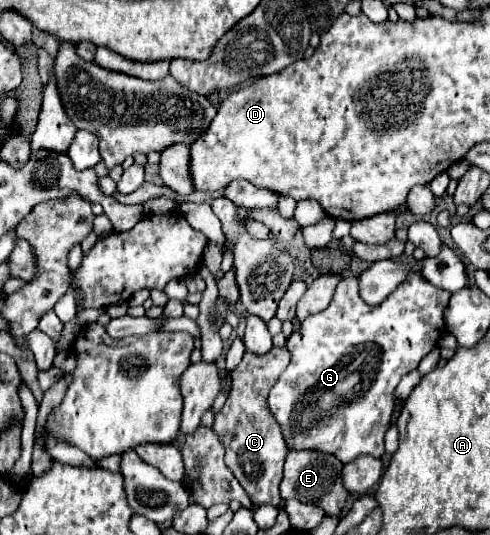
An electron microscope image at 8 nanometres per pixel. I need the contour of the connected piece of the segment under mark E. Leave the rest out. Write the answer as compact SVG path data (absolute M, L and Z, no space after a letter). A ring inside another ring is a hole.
M289 451L281 481L281 497L283 499L301 499L303 503L317 503L325 509L327 515L337 517L345 507L347 489L343 487L343 463L329 453L319 451Z

